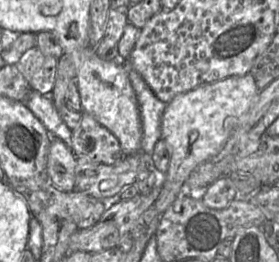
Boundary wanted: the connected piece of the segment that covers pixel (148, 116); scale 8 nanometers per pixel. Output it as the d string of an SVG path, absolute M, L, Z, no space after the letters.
M130 63L128 74L131 86L136 95L141 122L142 139L141 150L151 154L157 141L161 139L161 120L166 103L159 100L140 74L135 71Z

